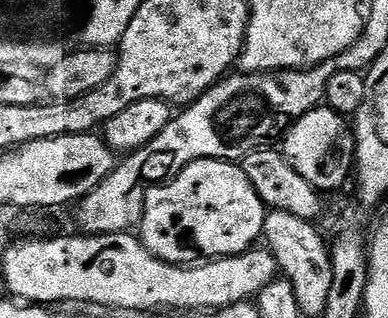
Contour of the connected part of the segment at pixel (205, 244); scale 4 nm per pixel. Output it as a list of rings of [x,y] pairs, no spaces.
[[[200,159],[188,163],[169,183],[145,194],[139,238],[156,259],[189,265],[198,257],[241,255],[250,250],[262,238],[266,214],[265,202],[236,162]]]

